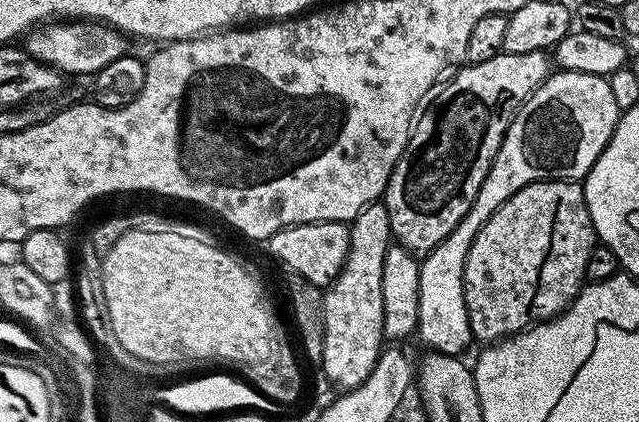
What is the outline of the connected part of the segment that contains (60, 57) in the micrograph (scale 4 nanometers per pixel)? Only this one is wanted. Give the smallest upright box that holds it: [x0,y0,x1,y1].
[24,20,126,77]

